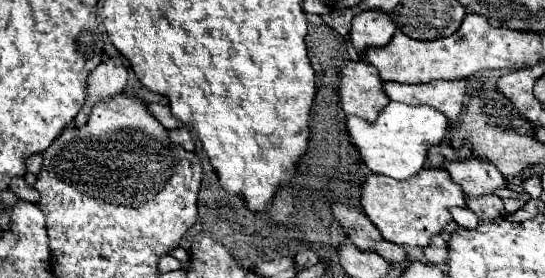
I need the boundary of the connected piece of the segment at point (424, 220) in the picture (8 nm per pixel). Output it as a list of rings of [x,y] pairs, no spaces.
[[[426,167],[418,175],[398,181],[386,175],[368,175],[362,189],[362,209],[368,219],[380,229],[386,241],[402,247],[426,249],[434,235],[442,235],[444,227],[452,223],[452,207],[466,207],[462,187],[452,181],[446,169]]]

